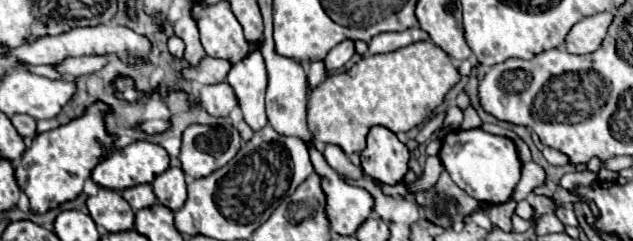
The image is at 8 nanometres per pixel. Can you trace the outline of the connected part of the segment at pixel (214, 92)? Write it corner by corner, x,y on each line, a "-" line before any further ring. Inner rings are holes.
226,82
204,86
204,90
200,92
200,100
202,108
212,116
228,116
234,110
234,106
238,106
236,94

